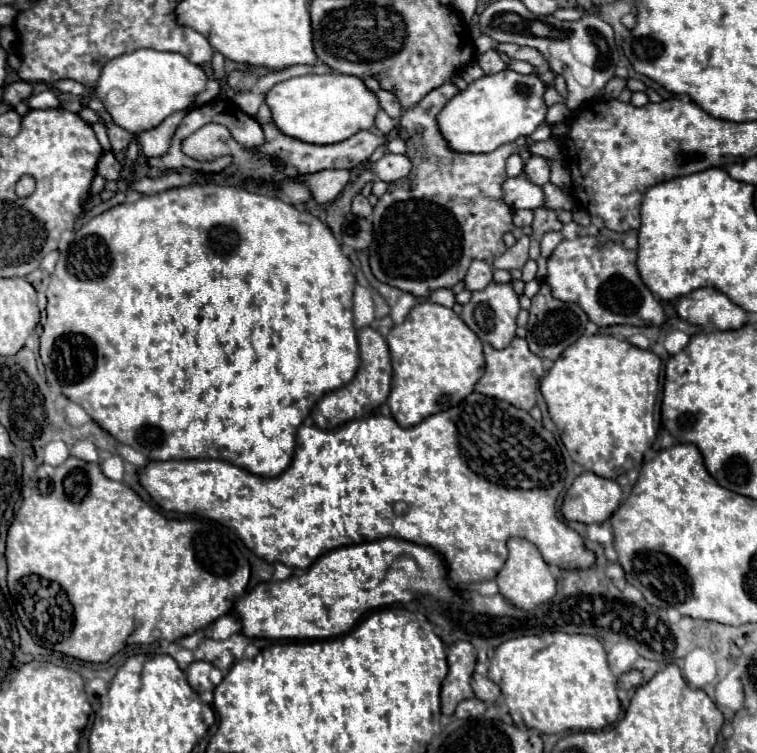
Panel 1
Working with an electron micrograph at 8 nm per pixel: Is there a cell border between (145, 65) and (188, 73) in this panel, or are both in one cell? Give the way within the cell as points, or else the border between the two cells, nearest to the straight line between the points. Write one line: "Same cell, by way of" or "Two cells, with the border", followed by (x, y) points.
Same cell, by way of (165, 74), (183, 69)

